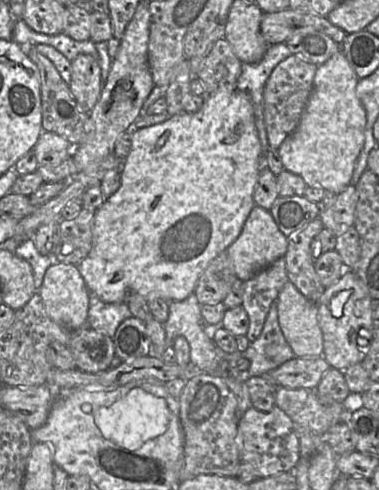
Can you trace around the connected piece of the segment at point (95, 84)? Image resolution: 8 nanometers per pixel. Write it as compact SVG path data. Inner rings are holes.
M80 54L71 61L72 75L68 85L78 108L90 113L102 91L101 66L89 54Z

